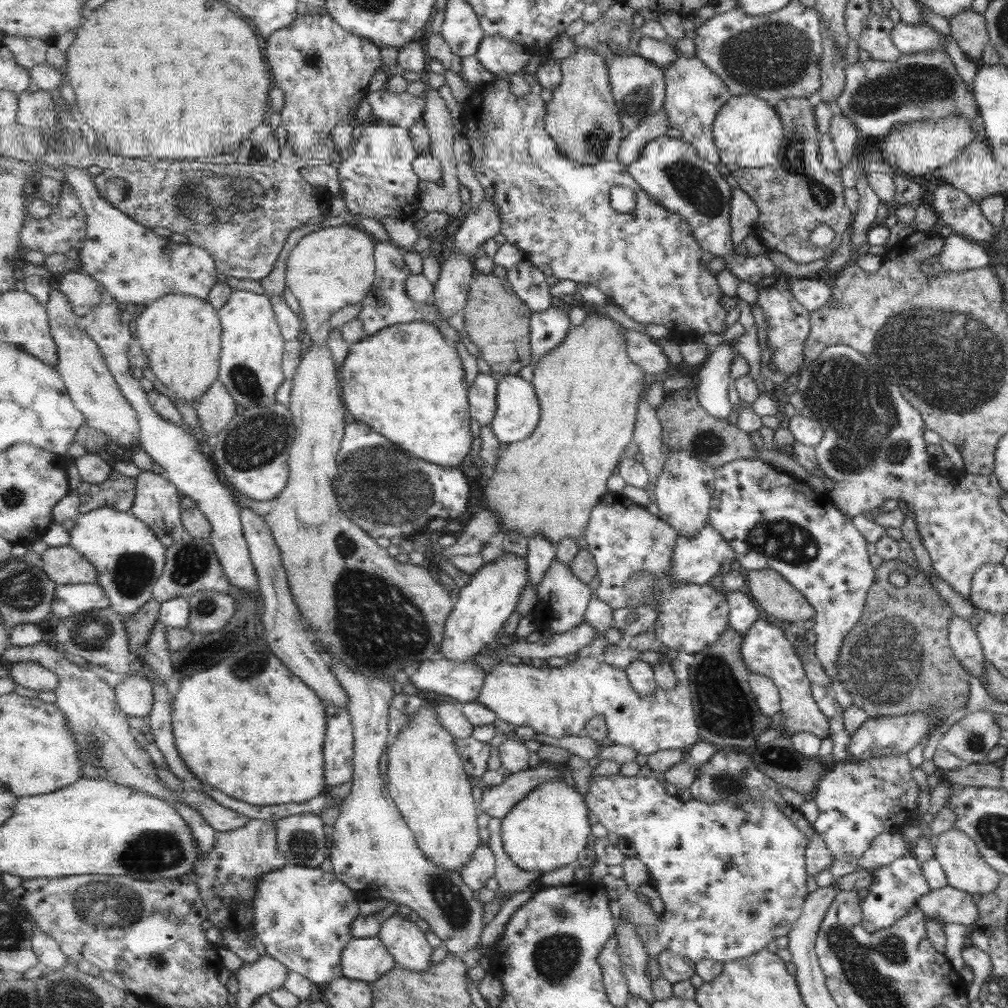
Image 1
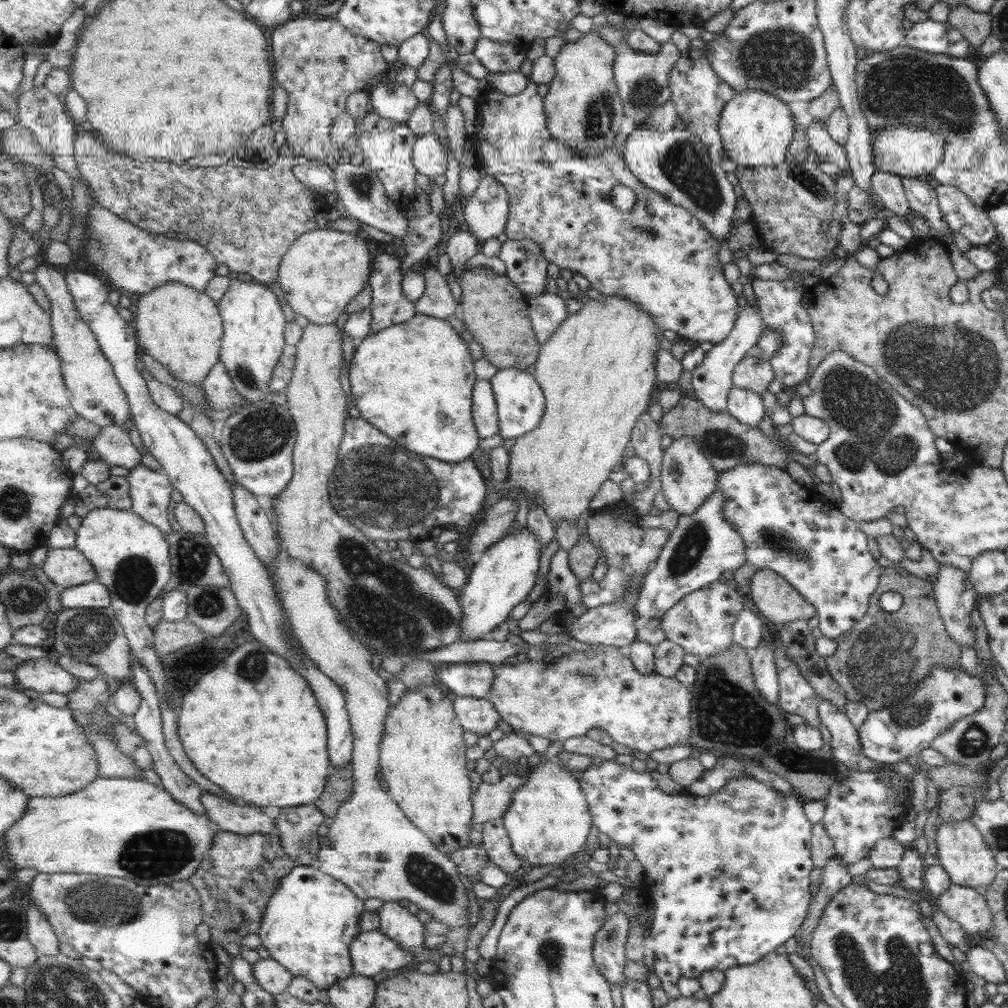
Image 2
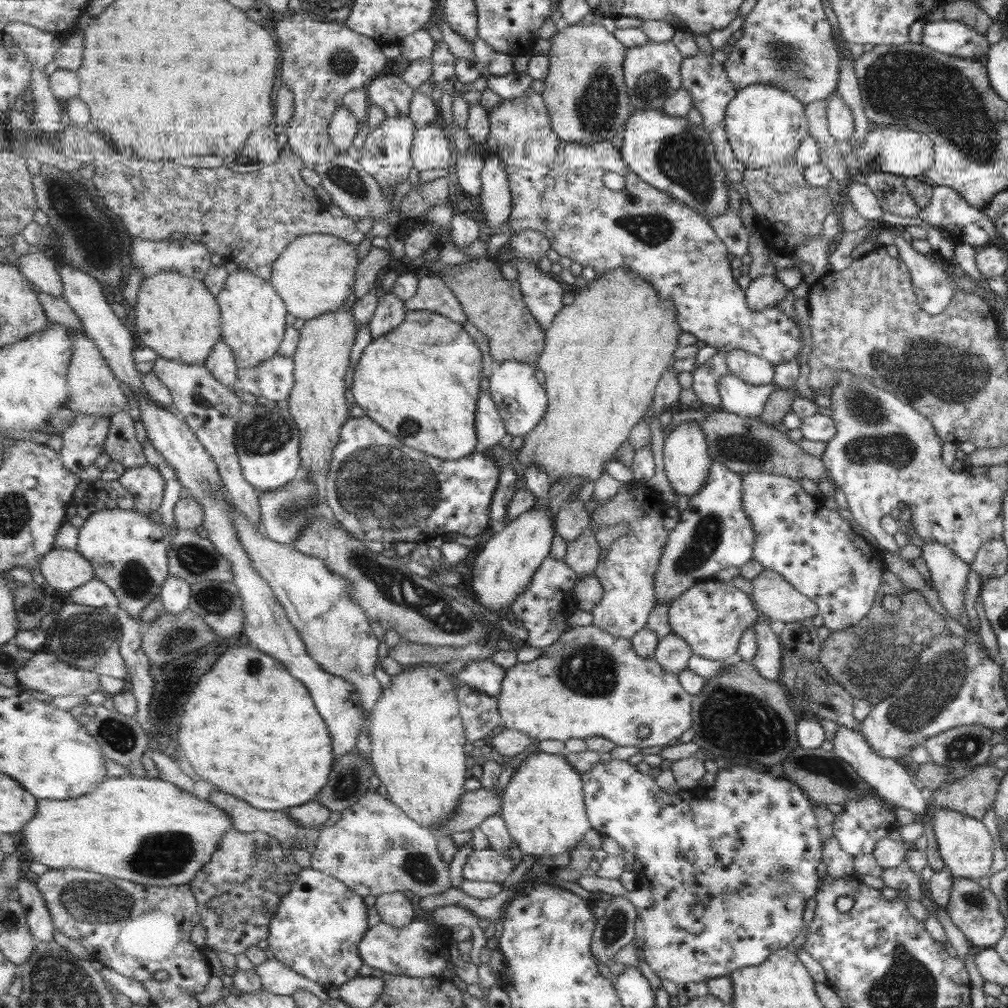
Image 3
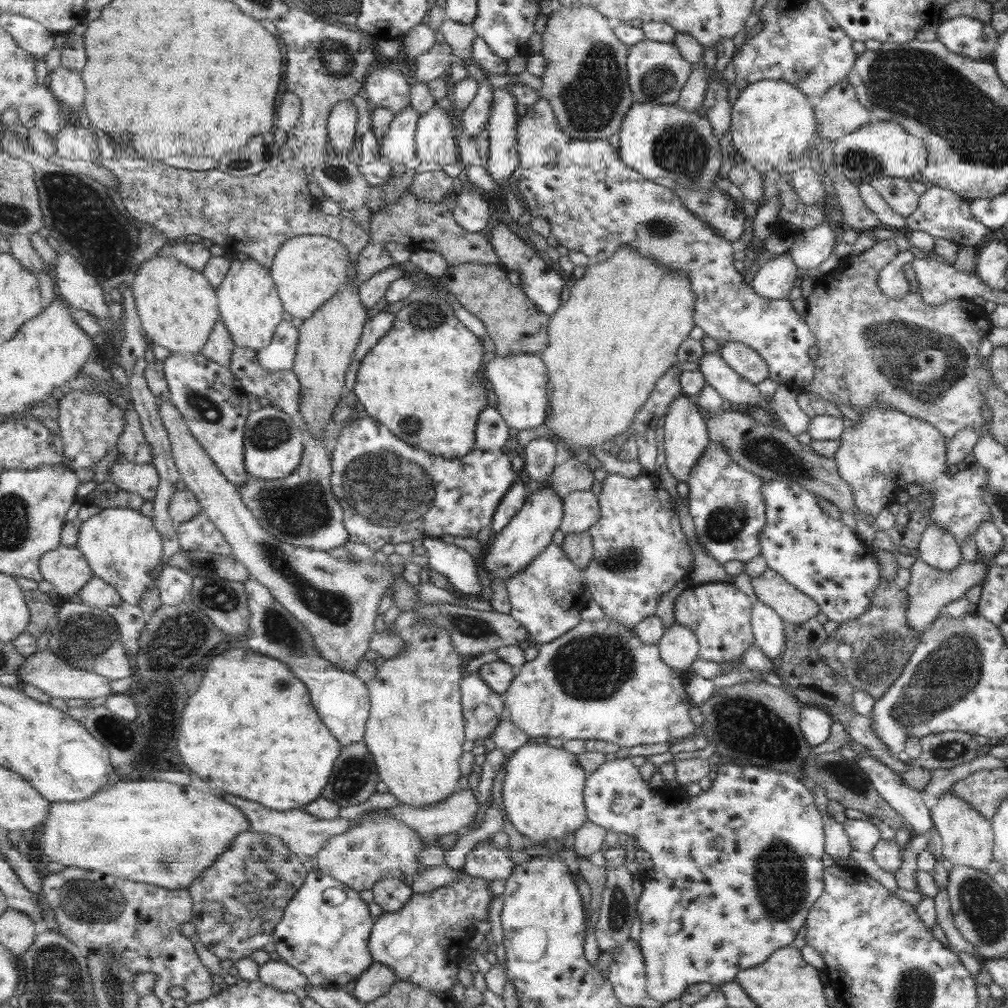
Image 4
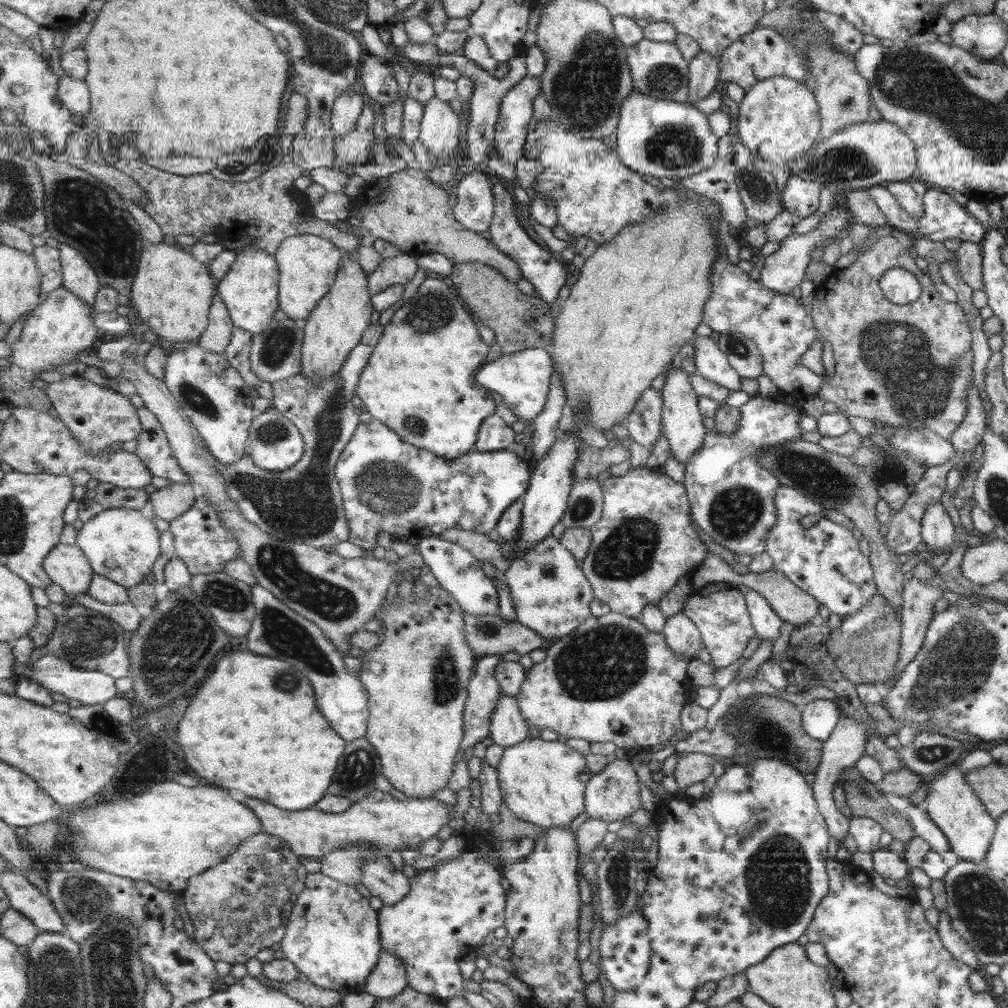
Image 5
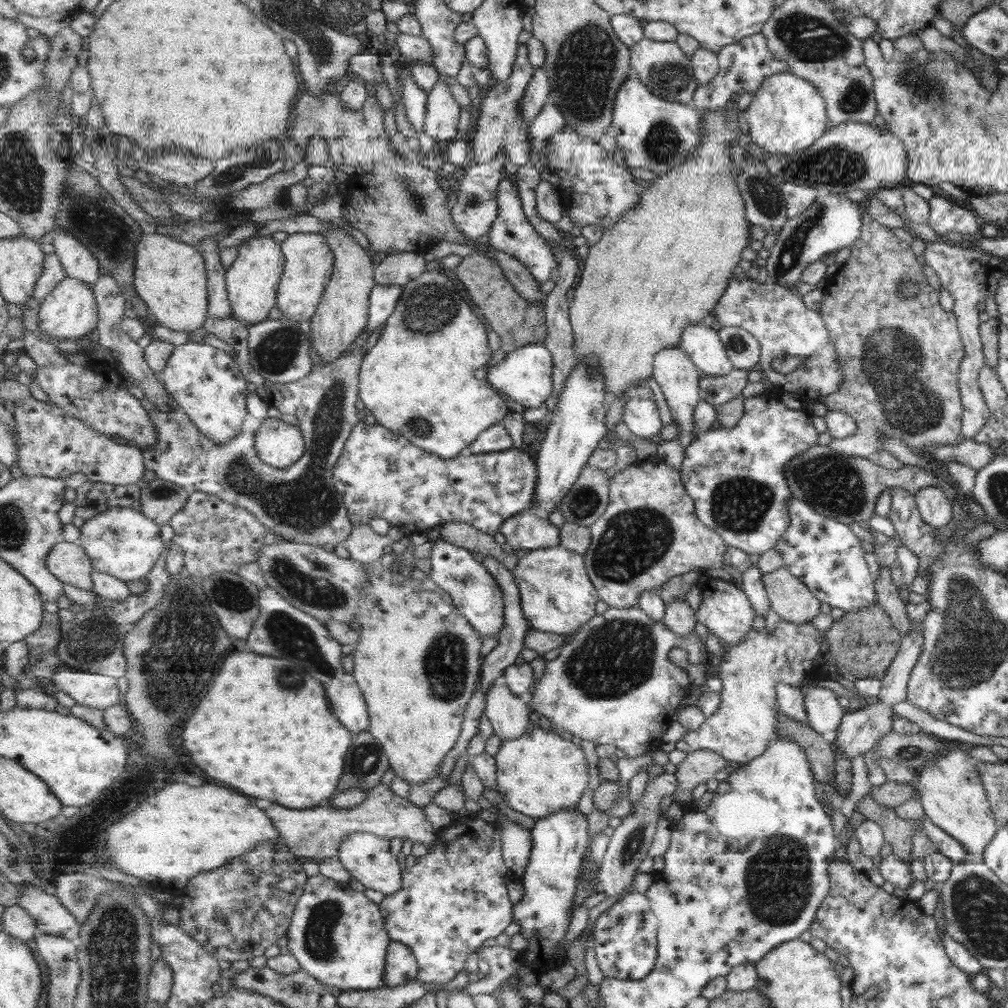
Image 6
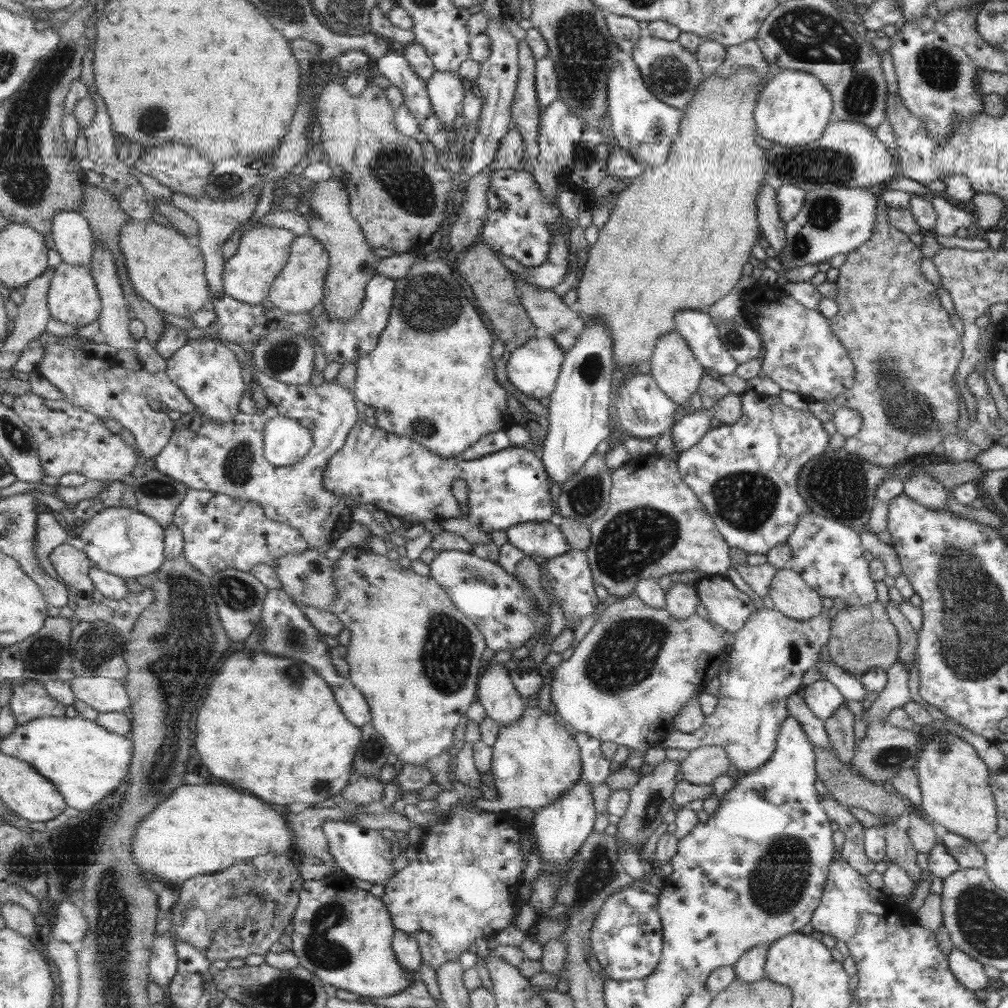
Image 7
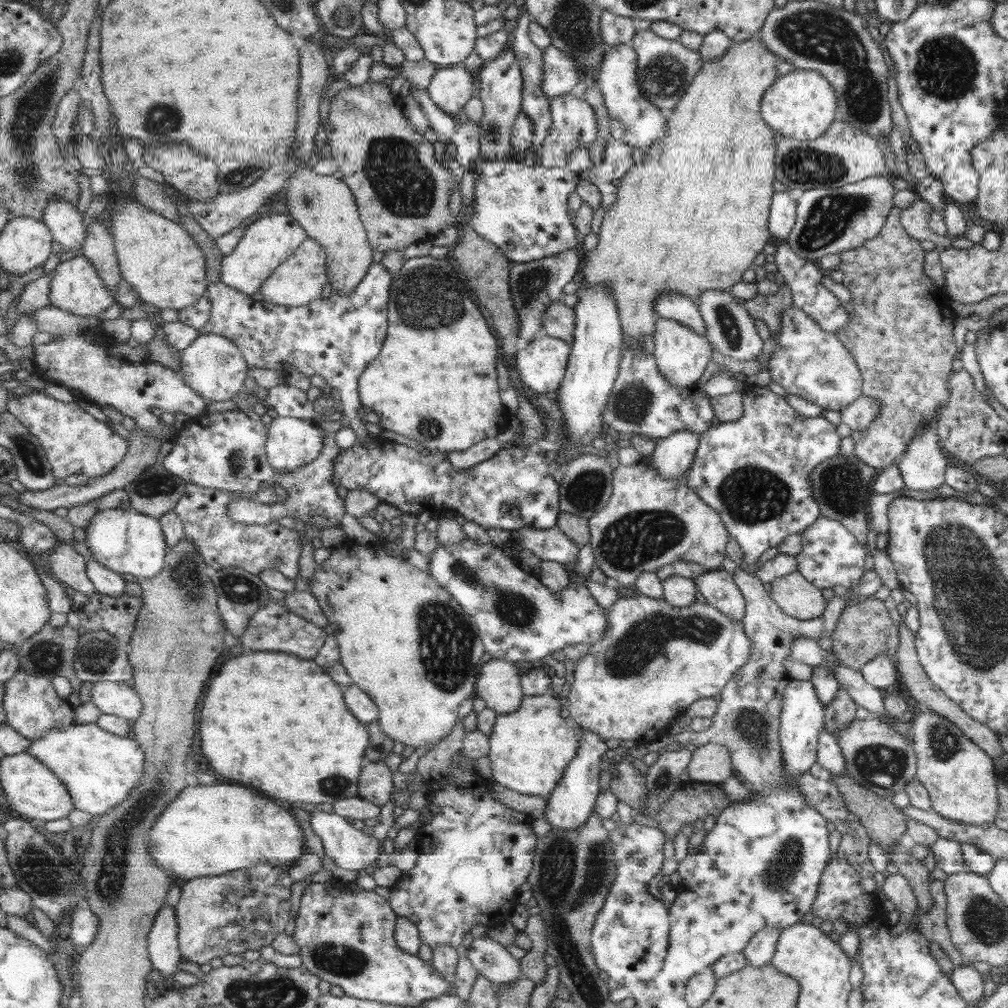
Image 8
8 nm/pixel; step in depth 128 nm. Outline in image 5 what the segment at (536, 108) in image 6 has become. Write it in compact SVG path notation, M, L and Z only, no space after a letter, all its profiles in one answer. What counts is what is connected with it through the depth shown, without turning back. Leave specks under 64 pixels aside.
M527 75L513 86L501 102L497 124L497 151L505 162L515 163L524 154L528 136L527 128L534 119L535 98L542 94L542 81Z

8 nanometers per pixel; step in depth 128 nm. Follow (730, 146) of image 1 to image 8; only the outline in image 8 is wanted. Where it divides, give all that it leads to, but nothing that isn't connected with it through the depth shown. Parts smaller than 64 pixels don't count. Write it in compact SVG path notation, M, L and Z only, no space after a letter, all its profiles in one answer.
M794 69L781 75L763 91L762 120L774 133L800 141L813 140L824 134L835 119L835 95L829 81L812 70Z

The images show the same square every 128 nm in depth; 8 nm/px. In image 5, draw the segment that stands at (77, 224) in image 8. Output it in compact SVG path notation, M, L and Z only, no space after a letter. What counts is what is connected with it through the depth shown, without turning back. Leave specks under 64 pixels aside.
M60 243L58 249L63 266L62 286L95 307L95 299L98 297L99 289L103 287L97 271L77 247Z

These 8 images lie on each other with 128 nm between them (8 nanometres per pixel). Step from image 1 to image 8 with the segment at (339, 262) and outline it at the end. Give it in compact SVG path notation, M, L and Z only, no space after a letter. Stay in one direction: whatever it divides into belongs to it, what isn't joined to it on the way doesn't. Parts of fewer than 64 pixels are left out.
M307 239L282 265L279 265L263 285L260 293L269 302L278 305L305 306L321 298L323 286L329 283L327 276L327 252L315 239Z

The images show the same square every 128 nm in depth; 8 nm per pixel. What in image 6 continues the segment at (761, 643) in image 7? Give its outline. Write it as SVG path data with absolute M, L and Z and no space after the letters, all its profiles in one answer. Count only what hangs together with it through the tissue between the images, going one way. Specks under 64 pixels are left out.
M781 618L771 632L767 632L765 629L747 632L743 641L729 647L723 661L718 664L717 676L721 680L721 690L718 692L720 700L718 709L706 717L699 725L699 730L687 732L675 747L687 754L696 750L712 750L725 760L731 760L731 762L741 765L759 757L759 754L763 754L776 739L778 732L777 719L775 719L775 714L778 712L775 686L787 684L799 687L805 682L803 676L811 670L811 662L817 658L817 654L821 650L821 638L824 638L824 635L811 625L811 621L795 624L783 621Z

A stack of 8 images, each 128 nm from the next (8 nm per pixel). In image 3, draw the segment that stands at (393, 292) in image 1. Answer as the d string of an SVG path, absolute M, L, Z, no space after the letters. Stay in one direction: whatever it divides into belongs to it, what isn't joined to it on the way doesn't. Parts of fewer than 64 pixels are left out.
M379 286L379 300L377 300L377 310L374 317L371 319L369 326L373 339L381 338L389 332L393 332L407 316L407 306L405 301L399 300L397 294L384 291L382 286Z

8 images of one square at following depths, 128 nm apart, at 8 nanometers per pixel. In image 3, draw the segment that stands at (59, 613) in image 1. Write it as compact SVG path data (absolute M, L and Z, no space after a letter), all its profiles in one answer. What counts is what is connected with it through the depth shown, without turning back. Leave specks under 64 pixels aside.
M95 577L86 585L73 590L70 595L72 602L79 605L93 606L94 608L120 608L119 598L106 582Z

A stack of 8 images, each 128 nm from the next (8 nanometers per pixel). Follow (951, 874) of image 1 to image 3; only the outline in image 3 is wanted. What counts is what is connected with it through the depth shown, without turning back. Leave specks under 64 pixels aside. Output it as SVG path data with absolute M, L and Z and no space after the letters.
M945 807L929 808L928 818L932 822L937 852L944 862L944 868L953 878L977 880L981 876L991 875L991 852L993 852L994 840L980 819L945 809Z

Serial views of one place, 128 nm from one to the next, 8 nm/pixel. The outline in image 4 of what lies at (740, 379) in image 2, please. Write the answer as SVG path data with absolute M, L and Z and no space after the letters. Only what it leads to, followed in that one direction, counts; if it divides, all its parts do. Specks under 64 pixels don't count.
M727 341L719 346L719 354L729 368L743 380L756 385L768 378L765 361L751 347L739 341Z

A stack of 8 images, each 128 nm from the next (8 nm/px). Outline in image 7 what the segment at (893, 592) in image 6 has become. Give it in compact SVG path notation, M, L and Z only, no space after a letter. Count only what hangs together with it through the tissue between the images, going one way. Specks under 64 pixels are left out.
M889 600L884 606L887 618L891 621L896 635L898 636L897 658L901 666L909 669L913 664L913 654L916 651L916 632L909 624L909 621L897 610L895 604Z

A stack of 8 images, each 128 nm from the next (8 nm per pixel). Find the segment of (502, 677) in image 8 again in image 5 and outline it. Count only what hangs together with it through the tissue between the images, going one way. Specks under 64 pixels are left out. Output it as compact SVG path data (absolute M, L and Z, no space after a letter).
M503 693L491 717L490 738L494 743L507 748L526 740L529 730L531 728L521 713L519 699Z

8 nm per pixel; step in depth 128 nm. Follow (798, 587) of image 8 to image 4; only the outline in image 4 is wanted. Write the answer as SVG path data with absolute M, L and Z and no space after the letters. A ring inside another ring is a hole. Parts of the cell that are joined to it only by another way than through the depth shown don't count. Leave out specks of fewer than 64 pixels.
M678 502L680 516L682 516L683 531L689 539L691 548L695 553L694 569L687 576L691 584L708 584L707 582L732 582L733 577L727 573L720 562L715 561L709 553L699 545L699 534L696 530L696 523L690 514L688 506L683 506ZM767 567L759 576L751 577L753 597L771 608L784 622L801 624L815 617L818 607L805 594Z

